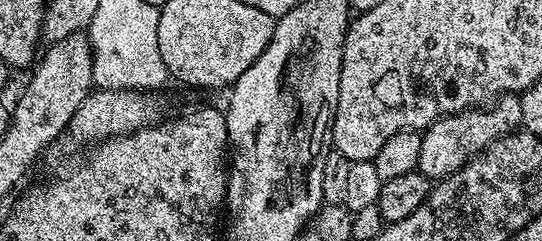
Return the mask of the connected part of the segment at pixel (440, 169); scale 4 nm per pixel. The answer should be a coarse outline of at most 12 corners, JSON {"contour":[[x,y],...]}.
{"contour":[[520,94],[445,114],[423,131],[418,169],[461,170],[521,129]]}

